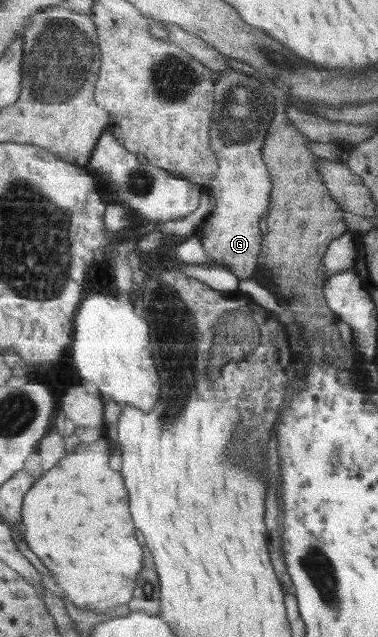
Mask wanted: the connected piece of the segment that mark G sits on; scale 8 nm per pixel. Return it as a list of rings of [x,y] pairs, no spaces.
[[[228,69],[223,72],[221,82],[216,82],[215,98],[213,120],[219,136],[211,136],[211,142],[219,158],[219,171],[207,192],[213,195],[216,207],[195,235],[204,244],[209,260],[228,266],[240,279],[251,279],[259,272],[258,262],[264,241],[259,222],[270,209],[271,194],[275,188],[262,149],[276,117],[275,96],[263,82],[249,74]]]

